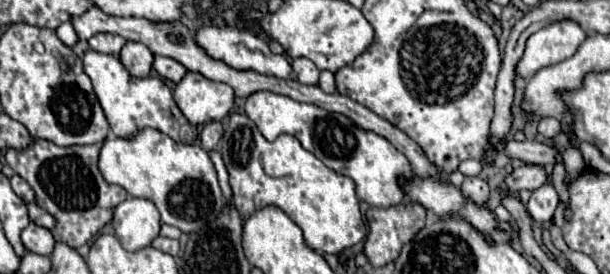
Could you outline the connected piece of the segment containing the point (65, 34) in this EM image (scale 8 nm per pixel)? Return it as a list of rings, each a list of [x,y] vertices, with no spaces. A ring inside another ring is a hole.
[[[67,21],[67,23],[61,23],[61,25],[55,29],[55,33],[57,33],[57,37],[59,37],[67,47],[71,47],[71,45],[75,45],[75,43],[77,43],[75,29],[71,27],[71,23],[69,23],[69,21]]]

